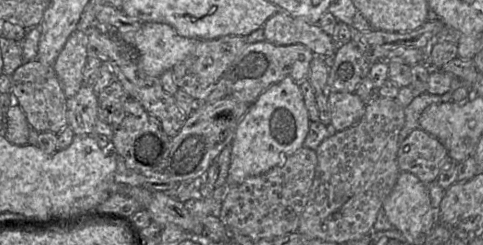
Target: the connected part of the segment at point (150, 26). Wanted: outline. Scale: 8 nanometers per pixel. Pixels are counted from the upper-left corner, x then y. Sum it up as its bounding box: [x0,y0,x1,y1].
[117,22,199,77]

